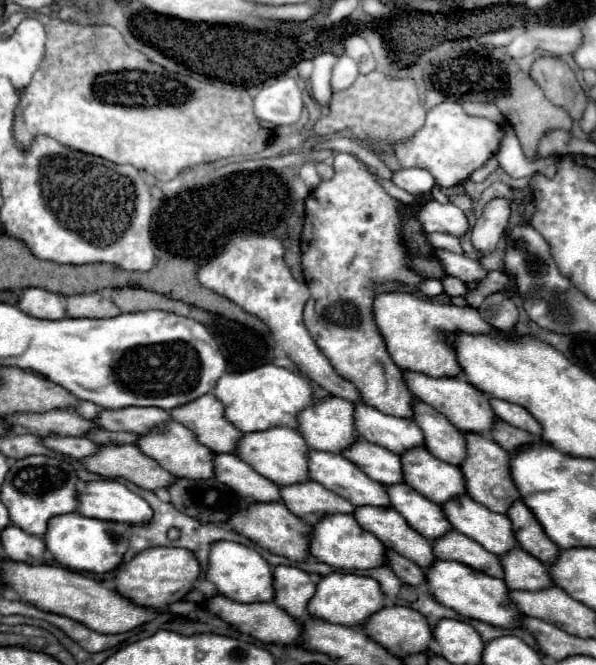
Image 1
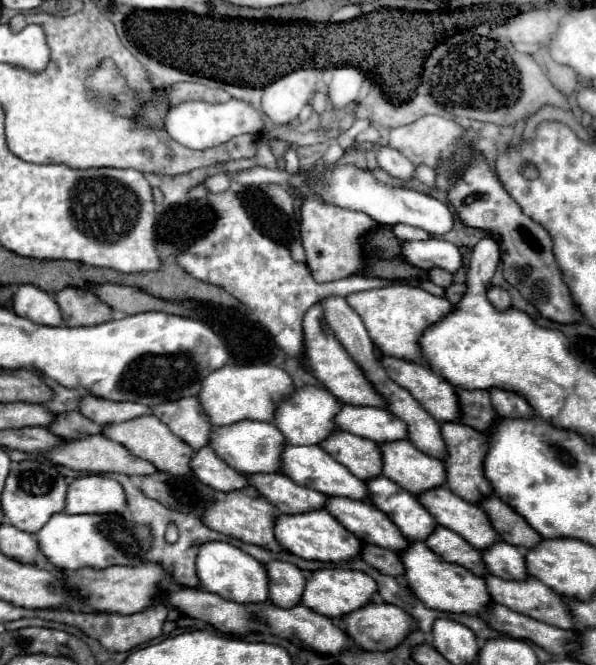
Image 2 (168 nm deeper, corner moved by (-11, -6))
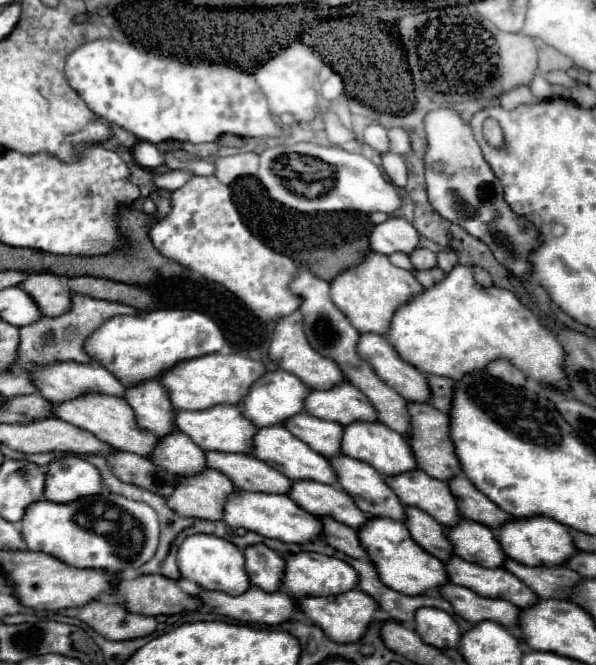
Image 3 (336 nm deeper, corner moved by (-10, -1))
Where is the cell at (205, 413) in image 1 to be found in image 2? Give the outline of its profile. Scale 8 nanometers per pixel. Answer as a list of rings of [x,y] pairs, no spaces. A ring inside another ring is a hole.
[[[179,398],[175,402],[163,402],[151,406],[151,412],[193,450],[199,450],[199,446],[207,446],[207,434],[213,430],[213,424],[203,418],[203,410],[199,410],[197,398]]]

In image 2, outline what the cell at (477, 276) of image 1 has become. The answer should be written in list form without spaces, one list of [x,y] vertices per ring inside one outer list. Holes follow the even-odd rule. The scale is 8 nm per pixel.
[[[431,236],[429,240],[399,240],[399,248],[401,248],[401,256],[415,268],[421,270],[431,270],[431,266],[439,266],[443,270],[455,272],[461,266],[461,254],[459,248],[443,238],[435,238]]]

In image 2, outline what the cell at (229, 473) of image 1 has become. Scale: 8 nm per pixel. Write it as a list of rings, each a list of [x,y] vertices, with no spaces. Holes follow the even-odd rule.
[[[209,446],[199,448],[193,456],[191,456],[191,474],[221,492],[231,492],[231,490],[241,490],[243,486],[247,486],[247,478],[233,470],[231,466],[227,466],[219,456],[215,456],[215,452]]]

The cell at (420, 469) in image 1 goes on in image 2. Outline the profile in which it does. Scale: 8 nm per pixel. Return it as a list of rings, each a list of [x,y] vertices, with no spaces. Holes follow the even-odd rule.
[[[407,440],[381,442],[381,474],[411,494],[421,494],[443,484],[443,462],[431,458]]]

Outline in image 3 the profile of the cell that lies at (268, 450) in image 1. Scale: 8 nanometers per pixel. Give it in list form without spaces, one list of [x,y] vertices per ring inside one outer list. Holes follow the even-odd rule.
[[[216,405],[206,411],[176,411],[176,425],[204,451],[246,455],[250,455],[250,437],[254,437],[254,429],[258,429],[256,425],[250,425],[250,421],[242,421],[242,417],[238,417],[236,405]]]

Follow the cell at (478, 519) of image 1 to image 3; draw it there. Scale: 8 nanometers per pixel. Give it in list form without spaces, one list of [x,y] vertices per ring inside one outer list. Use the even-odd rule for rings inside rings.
[[[420,469],[396,477],[386,477],[386,483],[394,489],[404,505],[426,511],[440,525],[454,527],[462,521],[462,513],[458,513],[458,505],[454,505],[450,487],[444,481],[422,473]]]

